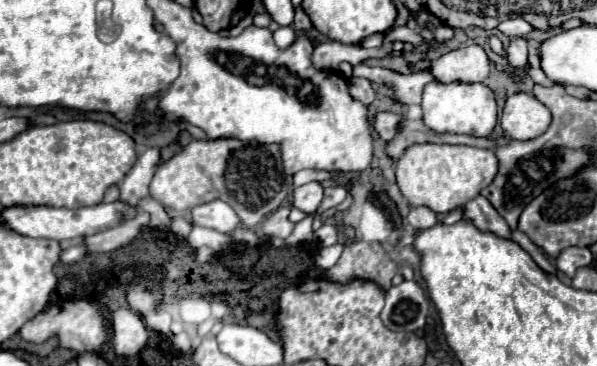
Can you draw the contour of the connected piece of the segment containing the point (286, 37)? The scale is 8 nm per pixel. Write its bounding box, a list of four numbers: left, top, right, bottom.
[274,26,296,48]

